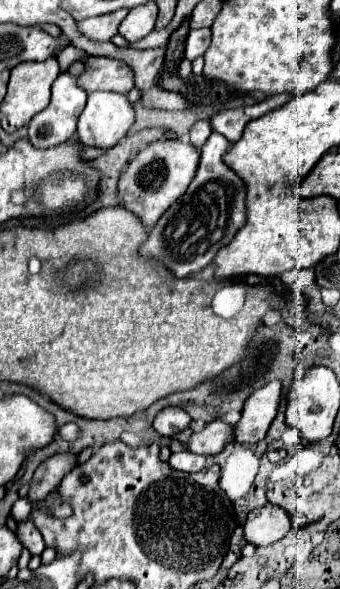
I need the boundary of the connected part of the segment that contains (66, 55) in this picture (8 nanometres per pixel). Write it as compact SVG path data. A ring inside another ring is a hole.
M66 46L66 48L62 48L62 50L56 54L56 60L58 60L62 72L68 72L68 68L70 68L72 62L76 62L76 60L84 62L84 60L88 60L88 58L92 58L92 56L90 56L88 52L84 52L84 50L76 48L76 46Z

